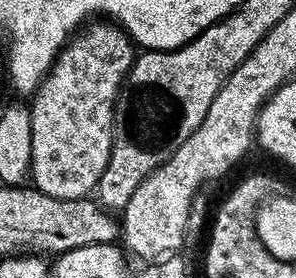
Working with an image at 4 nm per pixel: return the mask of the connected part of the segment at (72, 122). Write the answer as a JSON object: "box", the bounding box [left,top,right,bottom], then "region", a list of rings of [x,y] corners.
{"box":[29,20,136,200],"region":[[[94,20],[89,23],[81,32],[75,33],[70,41],[62,47],[62,51],[58,53],[58,60],[51,66],[45,78],[38,84],[36,93],[33,95],[32,101],[29,103],[31,114],[32,128],[32,154],[29,177],[34,180],[32,182],[33,189],[44,192],[53,198],[60,200],[76,200],[77,198],[85,198],[95,193],[100,176],[104,172],[104,168],[108,168],[108,162],[112,156],[114,148],[114,115],[118,100],[122,92],[122,87],[126,81],[126,76],[129,74],[132,64],[136,57],[136,46],[129,34],[122,29],[121,26],[109,20]]]}

